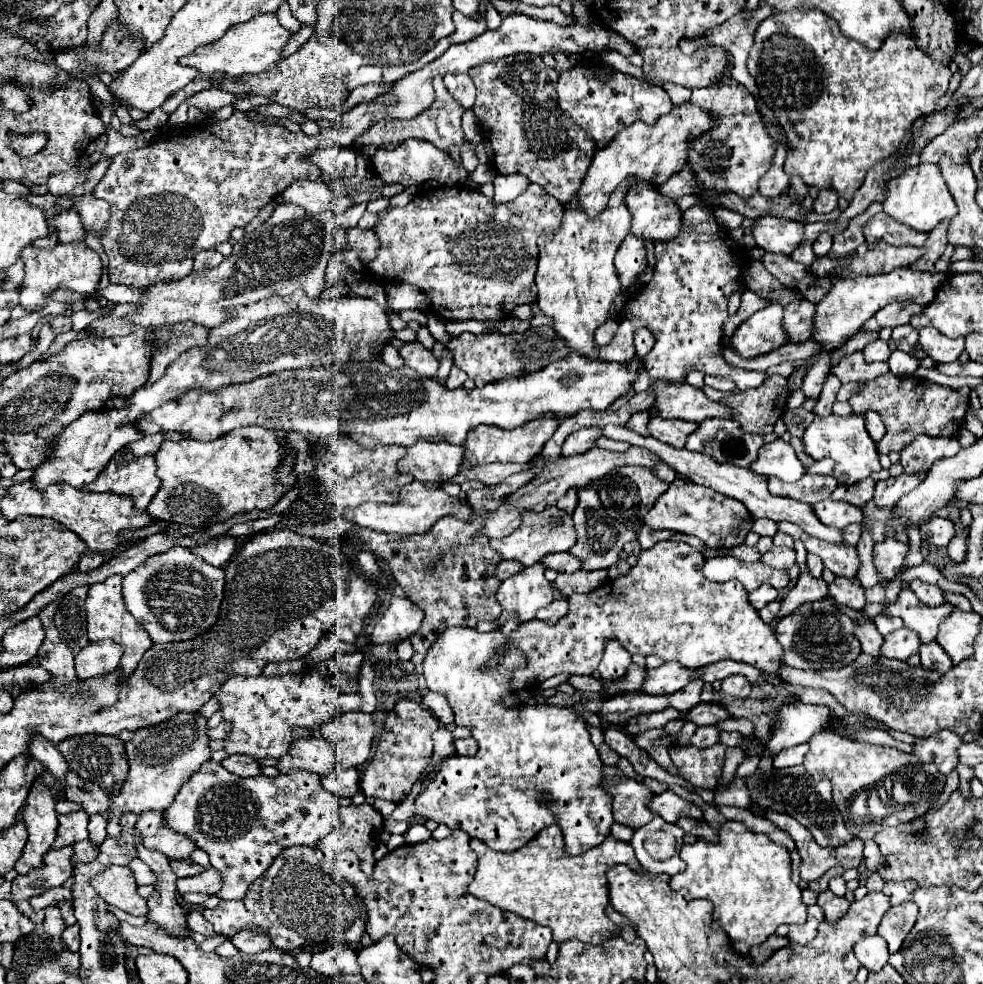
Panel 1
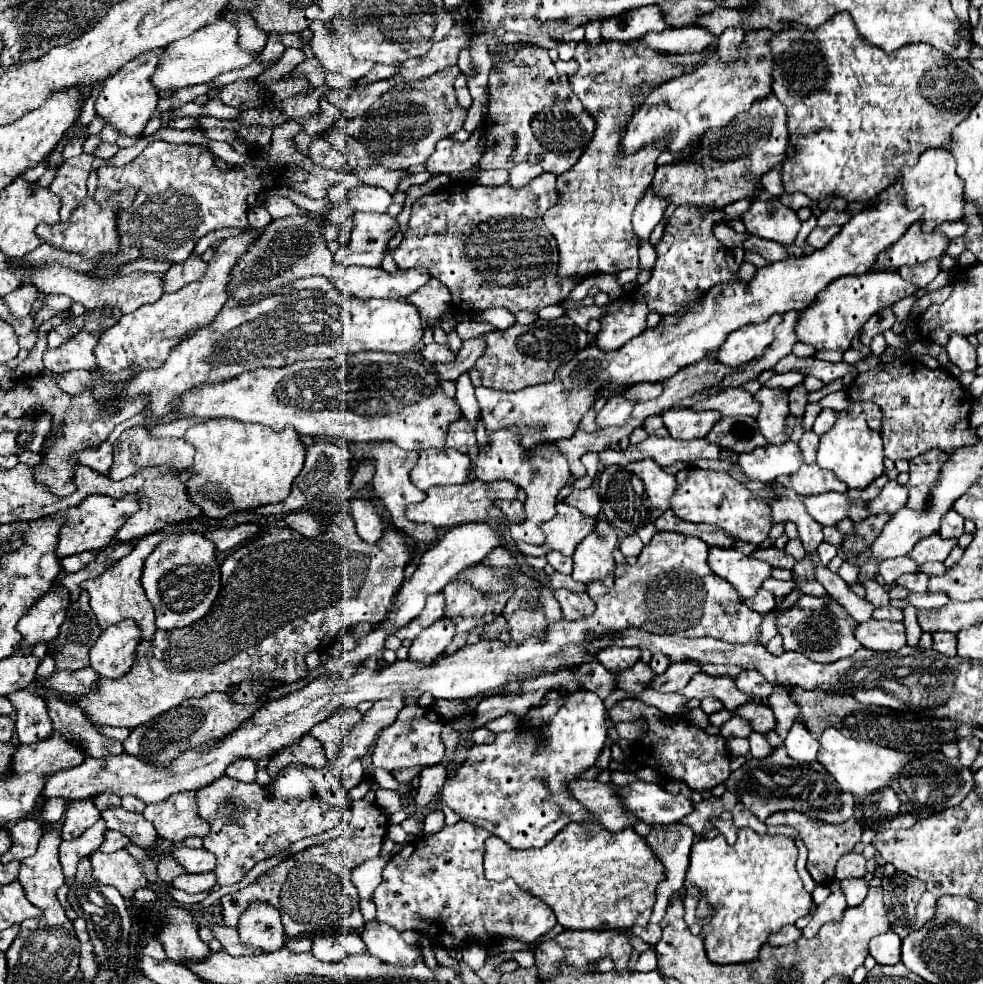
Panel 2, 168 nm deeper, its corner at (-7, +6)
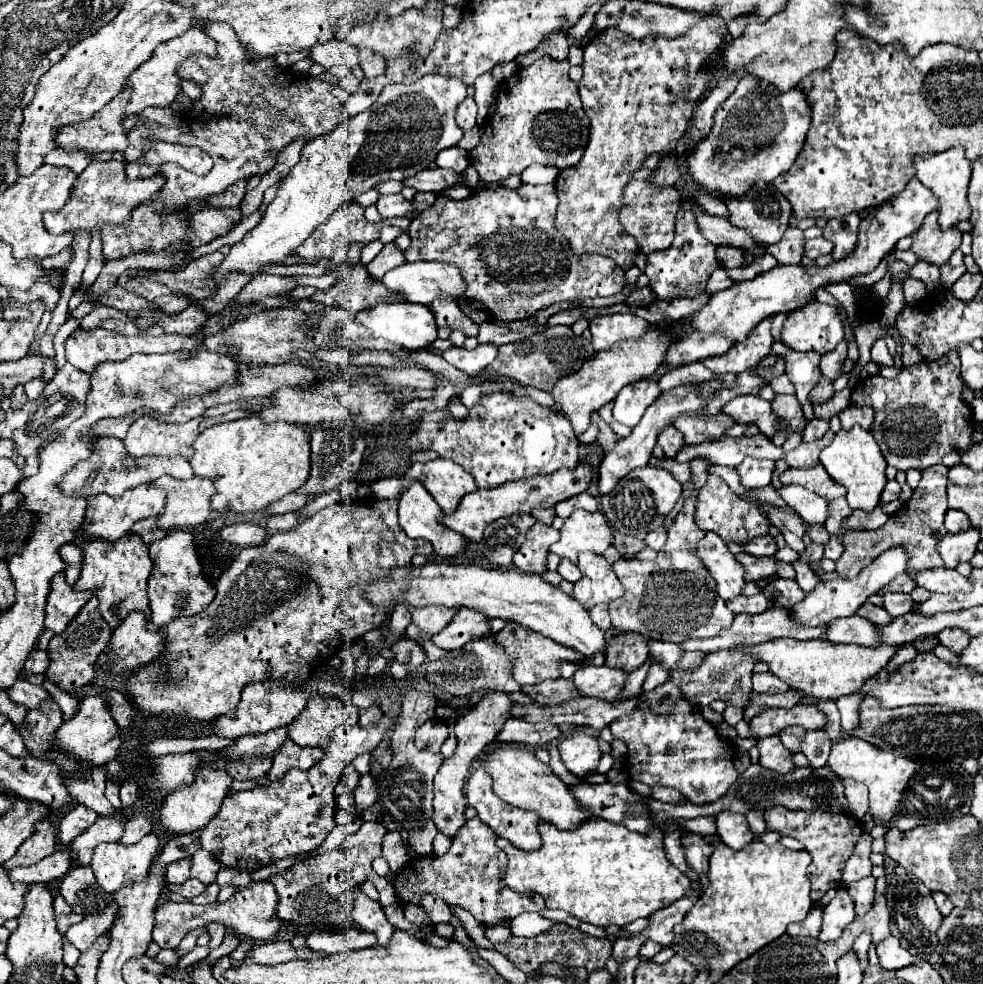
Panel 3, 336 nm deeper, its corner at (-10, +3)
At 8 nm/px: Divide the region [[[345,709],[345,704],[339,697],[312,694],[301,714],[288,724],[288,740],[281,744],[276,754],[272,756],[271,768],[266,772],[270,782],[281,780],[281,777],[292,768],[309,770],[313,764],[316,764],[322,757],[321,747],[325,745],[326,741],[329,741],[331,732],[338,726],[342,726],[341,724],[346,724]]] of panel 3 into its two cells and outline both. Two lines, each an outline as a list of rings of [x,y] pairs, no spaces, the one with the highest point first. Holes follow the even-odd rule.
[[[312,694],[305,709],[288,724],[288,739],[304,747],[322,747],[338,726],[345,725],[347,713],[339,697]]]
[[[288,739],[272,756],[271,768],[266,772],[267,778],[270,782],[275,782],[281,780],[281,777],[292,768],[309,770],[321,757],[322,749],[320,747],[299,746]]]

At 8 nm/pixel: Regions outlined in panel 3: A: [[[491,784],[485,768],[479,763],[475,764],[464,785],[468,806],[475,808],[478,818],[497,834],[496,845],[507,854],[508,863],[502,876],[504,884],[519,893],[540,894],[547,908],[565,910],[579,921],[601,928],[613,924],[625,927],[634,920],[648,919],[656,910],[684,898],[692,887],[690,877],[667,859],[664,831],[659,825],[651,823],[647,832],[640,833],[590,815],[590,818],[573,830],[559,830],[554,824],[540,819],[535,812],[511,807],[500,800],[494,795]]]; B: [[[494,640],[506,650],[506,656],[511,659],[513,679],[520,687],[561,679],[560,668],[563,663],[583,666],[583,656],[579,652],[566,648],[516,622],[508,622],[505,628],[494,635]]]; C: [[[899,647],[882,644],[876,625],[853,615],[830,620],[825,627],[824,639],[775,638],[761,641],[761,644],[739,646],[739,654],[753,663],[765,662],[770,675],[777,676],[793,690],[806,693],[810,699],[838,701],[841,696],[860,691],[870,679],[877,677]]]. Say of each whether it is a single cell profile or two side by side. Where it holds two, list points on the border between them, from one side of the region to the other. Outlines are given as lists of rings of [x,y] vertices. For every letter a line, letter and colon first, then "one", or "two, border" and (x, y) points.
A: two, border (541, 819), (536, 828), (541, 837), (537, 849), (521, 849), (503, 837), (498, 837)
B: one
C: two, border (823, 639), (833, 643), (856, 643), (871, 646), (881, 643)

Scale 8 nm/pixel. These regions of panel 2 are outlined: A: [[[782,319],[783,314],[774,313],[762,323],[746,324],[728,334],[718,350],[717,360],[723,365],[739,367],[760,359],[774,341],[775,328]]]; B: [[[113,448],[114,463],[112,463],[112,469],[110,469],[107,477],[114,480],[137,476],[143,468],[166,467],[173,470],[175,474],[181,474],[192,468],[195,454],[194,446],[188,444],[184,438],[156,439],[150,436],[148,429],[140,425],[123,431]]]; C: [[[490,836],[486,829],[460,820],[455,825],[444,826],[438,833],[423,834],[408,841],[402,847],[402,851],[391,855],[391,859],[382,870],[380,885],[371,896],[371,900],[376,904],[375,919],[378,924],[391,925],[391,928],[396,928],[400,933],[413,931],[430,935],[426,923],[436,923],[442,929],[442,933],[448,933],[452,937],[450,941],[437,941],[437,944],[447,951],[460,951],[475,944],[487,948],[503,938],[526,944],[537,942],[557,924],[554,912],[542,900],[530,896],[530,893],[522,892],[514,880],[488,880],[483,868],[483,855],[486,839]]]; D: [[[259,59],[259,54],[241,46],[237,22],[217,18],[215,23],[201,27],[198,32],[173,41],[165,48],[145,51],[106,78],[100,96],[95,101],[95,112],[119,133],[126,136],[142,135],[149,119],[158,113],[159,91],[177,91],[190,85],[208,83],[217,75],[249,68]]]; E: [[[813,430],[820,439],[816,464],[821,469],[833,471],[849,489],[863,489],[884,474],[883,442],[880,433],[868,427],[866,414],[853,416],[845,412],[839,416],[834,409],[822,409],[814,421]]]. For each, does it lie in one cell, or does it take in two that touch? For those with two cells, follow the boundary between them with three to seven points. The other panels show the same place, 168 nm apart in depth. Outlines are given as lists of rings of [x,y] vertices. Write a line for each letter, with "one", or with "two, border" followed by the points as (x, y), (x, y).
A: one
B: one
C: one
D: two, border (165, 48), (157, 69), (152, 75), (153, 84), (159, 90)
E: two, border (838, 415), (833, 424), (819, 435)

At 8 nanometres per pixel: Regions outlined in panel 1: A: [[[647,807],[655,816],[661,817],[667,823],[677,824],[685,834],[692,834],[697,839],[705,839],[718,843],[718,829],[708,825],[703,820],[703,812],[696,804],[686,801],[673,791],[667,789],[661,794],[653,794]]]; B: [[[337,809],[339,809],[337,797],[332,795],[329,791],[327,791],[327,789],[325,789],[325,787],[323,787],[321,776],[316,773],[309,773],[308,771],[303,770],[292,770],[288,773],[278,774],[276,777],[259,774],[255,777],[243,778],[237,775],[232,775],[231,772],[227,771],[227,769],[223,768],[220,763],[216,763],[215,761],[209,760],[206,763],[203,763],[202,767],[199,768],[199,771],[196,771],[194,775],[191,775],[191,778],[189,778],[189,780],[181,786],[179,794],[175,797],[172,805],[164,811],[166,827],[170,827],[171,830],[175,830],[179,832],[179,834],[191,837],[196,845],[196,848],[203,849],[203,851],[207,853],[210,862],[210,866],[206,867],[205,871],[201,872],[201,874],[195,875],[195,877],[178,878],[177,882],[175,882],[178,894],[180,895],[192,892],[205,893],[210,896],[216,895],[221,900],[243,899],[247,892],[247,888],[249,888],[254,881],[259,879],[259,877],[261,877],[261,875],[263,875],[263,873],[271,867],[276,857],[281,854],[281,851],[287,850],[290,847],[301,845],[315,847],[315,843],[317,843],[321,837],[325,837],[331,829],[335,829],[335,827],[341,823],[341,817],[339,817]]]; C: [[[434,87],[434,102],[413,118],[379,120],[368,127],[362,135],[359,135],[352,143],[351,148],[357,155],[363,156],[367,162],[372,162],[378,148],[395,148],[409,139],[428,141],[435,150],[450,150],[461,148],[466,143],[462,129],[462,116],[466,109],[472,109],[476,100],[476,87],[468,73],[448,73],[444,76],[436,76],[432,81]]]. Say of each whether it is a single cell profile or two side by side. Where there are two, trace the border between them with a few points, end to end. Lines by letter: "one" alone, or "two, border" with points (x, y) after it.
A: two, border (701, 819), (681, 816), (676, 823)
B: two, border (209, 866), (212, 866), (220, 874), (221, 885), (216, 894)
C: two, border (443, 76), (444, 86), (465, 110)

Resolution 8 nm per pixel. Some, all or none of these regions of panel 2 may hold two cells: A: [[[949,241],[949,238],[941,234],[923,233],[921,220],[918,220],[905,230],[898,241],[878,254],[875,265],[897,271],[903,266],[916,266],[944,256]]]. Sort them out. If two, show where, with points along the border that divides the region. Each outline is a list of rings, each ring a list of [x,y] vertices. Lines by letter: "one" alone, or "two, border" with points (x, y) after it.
A: one

